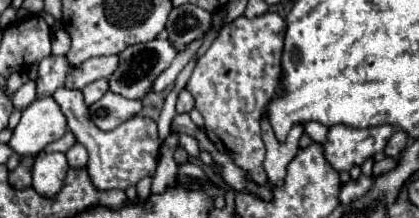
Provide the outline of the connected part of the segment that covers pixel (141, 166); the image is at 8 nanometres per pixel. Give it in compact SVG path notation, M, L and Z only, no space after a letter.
M59 88L59 90L55 90L53 98L61 106L61 112L67 118L69 130L75 134L77 142L83 144L89 152L87 172L97 190L101 190L101 192L113 190L113 188L127 190L129 186L137 186L137 182L141 178L155 176L161 142L159 142L159 134L157 134L157 124L151 118L133 116L133 118L125 120L117 130L103 132L103 130L97 130L97 126L93 126L93 122L89 120L81 90Z

